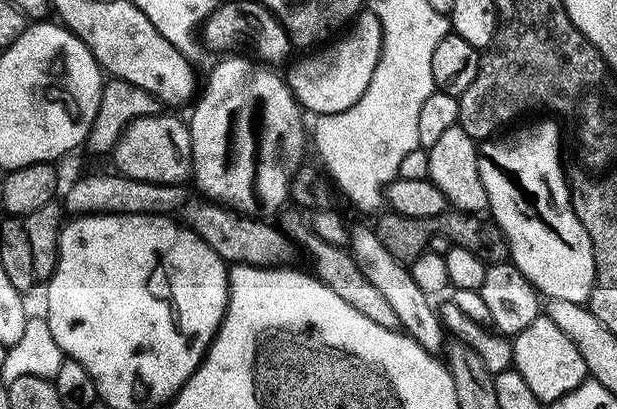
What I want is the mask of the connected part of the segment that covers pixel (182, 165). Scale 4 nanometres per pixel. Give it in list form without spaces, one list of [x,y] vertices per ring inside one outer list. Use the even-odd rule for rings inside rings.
[[[160,113],[153,117],[145,117],[133,121],[127,126],[127,132],[121,137],[121,141],[115,147],[113,162],[116,163],[118,174],[137,181],[146,183],[160,183],[166,187],[178,187],[186,184],[192,178],[193,164],[191,162],[191,129],[186,122],[179,119],[170,119],[166,113]]]

